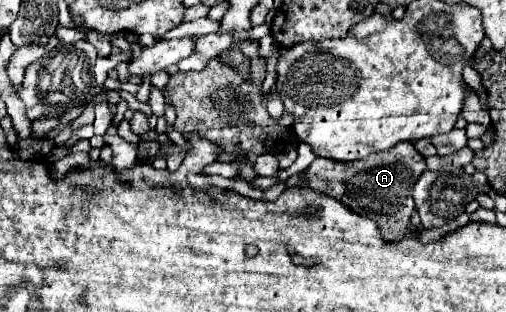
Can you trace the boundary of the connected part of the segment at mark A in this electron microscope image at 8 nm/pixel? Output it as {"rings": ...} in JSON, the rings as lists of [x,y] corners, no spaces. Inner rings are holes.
{"rings":[[[399,142],[395,148],[387,152],[371,154],[355,162],[315,158],[313,164],[305,170],[307,176],[305,186],[341,200],[351,210],[361,212],[363,216],[371,216],[379,224],[385,240],[399,240],[399,236],[403,236],[403,232],[409,228],[411,212],[415,208],[413,204],[415,180],[423,174],[425,168],[427,168],[425,158],[415,150],[415,146],[411,142]]]}

